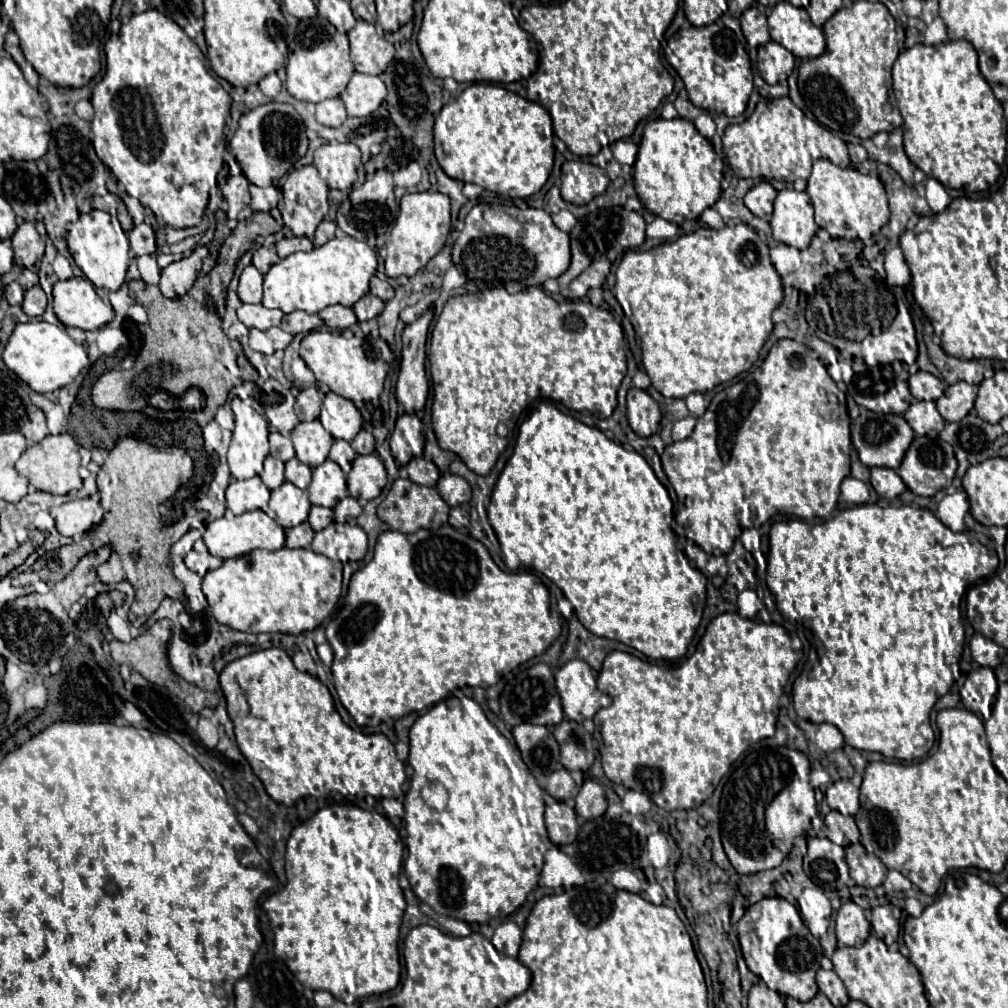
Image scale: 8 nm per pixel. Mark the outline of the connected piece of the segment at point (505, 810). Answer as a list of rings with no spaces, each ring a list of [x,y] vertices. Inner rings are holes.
[[[460,689],[454,690],[446,698],[436,703],[434,707],[430,707],[428,713],[424,713],[422,717],[416,719],[416,723],[412,725],[412,729],[409,731],[410,751],[407,762],[412,765],[414,775],[412,775],[410,791],[404,797],[404,811],[406,811],[404,813],[404,821],[406,821],[405,846],[408,851],[408,857],[404,861],[404,871],[406,871],[406,877],[408,877],[416,897],[422,899],[424,903],[428,903],[440,915],[462,919],[466,923],[488,923],[492,919],[506,919],[520,905],[526,903],[528,893],[538,885],[538,877],[540,877],[542,863],[544,863],[544,853],[552,847],[548,833],[546,833],[546,827],[544,827],[544,791],[538,787],[536,777],[530,773],[530,769],[526,767],[526,763],[520,757],[518,747],[510,739],[512,739],[510,729],[506,729],[506,725],[494,713],[490,713],[490,717],[488,717],[481,706],[464,695]],[[428,781],[440,781],[446,787],[450,799],[448,799],[448,805],[446,805],[444,811],[436,811],[422,801],[420,789]]]

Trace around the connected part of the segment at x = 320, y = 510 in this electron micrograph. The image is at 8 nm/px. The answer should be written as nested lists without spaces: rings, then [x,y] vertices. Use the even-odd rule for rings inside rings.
[[[312,507],[310,509],[310,517],[308,523],[312,525],[314,531],[322,531],[324,527],[328,527],[334,521],[334,511],[326,509],[326,507]]]

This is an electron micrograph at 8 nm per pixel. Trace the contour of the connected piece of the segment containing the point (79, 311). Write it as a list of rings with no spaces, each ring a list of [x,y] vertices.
[[[72,277],[54,285],[54,313],[66,327],[84,331],[100,329],[114,319],[112,305],[104,303],[94,285],[84,277]]]

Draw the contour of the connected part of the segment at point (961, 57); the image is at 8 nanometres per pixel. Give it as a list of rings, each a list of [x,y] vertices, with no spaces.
[[[946,41],[936,47],[914,45],[904,49],[894,67],[892,83],[896,105],[904,119],[904,149],[908,159],[922,169],[928,177],[938,179],[944,187],[952,187],[964,193],[986,191],[1000,177],[1000,163],[1006,153],[1006,137],[1002,131],[1002,105],[992,95],[990,85],[978,71],[976,49],[968,41]]]

